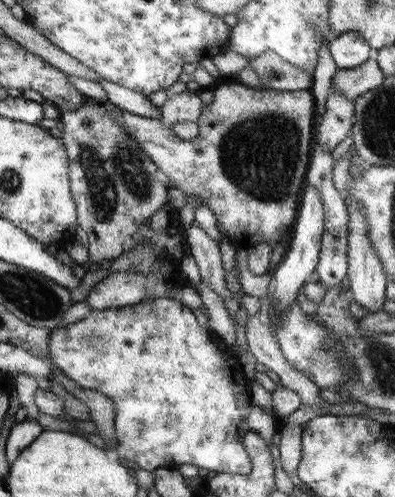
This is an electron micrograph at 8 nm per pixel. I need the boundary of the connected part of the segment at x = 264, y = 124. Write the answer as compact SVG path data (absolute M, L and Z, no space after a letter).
M222 83L214 90L214 101L204 106L198 119L199 133L195 139L185 141L166 127L161 118L135 115L116 107L110 111L118 124L125 127L173 184L187 196L201 198L217 220L222 238L236 248L249 249L268 243L272 249L283 239L297 216L299 197L302 194L315 139L315 102L310 90L279 91L269 88L253 89L243 84Z

